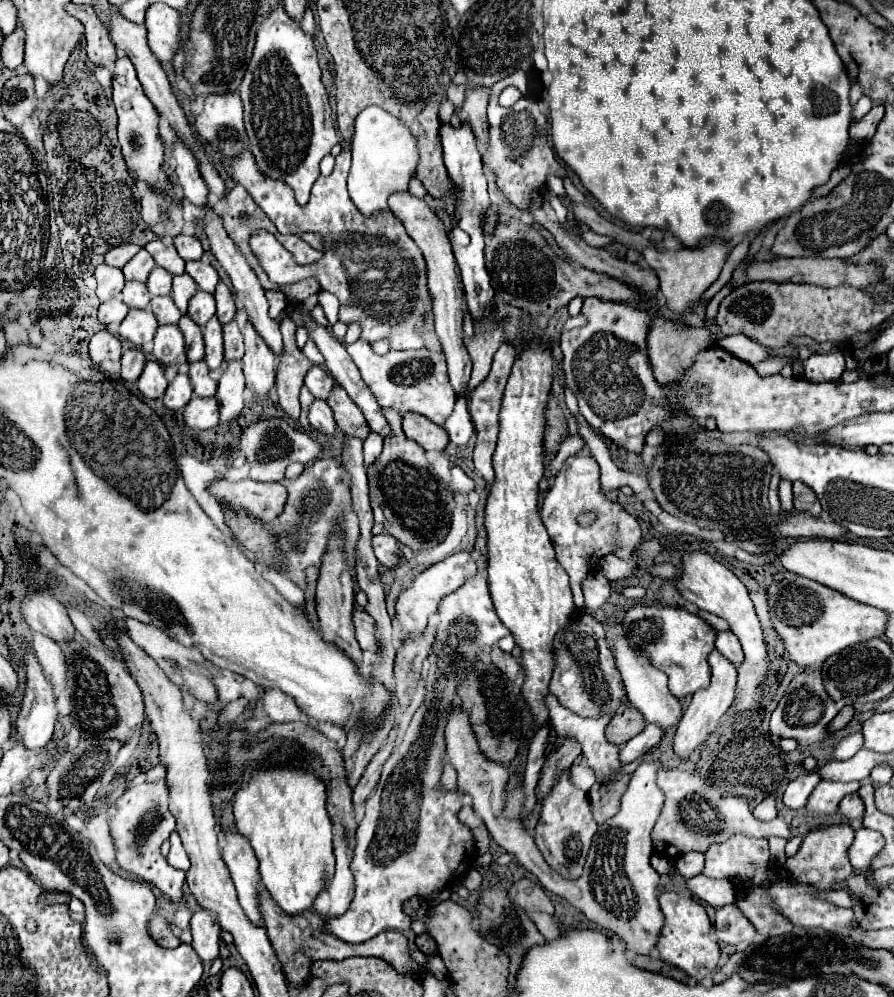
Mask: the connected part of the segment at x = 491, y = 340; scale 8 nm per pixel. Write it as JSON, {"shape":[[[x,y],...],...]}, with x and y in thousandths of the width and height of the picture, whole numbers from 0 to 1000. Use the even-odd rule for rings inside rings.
{"shape":[[[550,331],[550,333],[537,333],[532,335],[530,339],[521,341],[521,349],[523,349],[523,355],[530,363],[530,369],[528,369],[528,379],[523,383],[523,391],[528,393],[548,373],[548,365],[550,365],[550,357],[553,353],[557,351],[557,347],[564,343],[564,337],[562,337],[562,331]]]}

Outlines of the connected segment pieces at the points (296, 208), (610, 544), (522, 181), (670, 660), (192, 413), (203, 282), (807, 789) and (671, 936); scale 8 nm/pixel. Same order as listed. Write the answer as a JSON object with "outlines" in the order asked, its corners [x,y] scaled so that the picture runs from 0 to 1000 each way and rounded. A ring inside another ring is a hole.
{"outlines":[[[[389,148],[376,156],[371,175],[353,181],[342,207],[336,207],[329,201],[327,189],[318,183],[298,179],[289,171],[280,150],[266,154],[264,158],[246,156],[246,160],[260,181],[271,185],[286,205],[300,215],[311,233],[333,237],[348,233],[361,238],[362,271],[347,271],[345,277],[353,277],[360,291],[371,293],[380,301],[380,323],[400,323],[405,327],[403,339],[412,345],[434,339],[438,343],[438,351],[474,349],[470,327],[474,327],[474,315],[483,315],[483,297],[479,295],[474,257],[438,213],[407,219],[403,211],[398,211],[387,191],[387,177],[391,171]]],[[[660,453],[638,457],[629,465],[626,473],[620,477],[620,483],[604,512],[606,524],[622,552],[622,560],[638,578],[638,590],[642,596],[644,610],[653,610],[653,598],[649,588],[651,588],[651,582],[658,578],[658,574],[664,572],[678,556],[686,555],[692,560],[705,560],[709,548],[714,548],[718,540],[718,533],[711,520],[671,493],[669,479],[671,479],[669,463],[662,459]],[[660,512],[669,516],[669,522],[662,528],[653,530],[647,526],[647,518]]],[[[584,70],[573,72],[568,78],[562,78],[548,88],[548,104],[546,104],[546,122],[548,122],[548,142],[546,150],[539,154],[541,164],[555,173],[557,189],[562,195],[582,211],[591,211],[593,207],[593,195],[600,191],[606,191],[611,185],[613,175],[622,175],[626,179],[633,177],[631,166],[620,154],[615,134],[611,130],[611,116],[604,112],[604,106],[600,100],[591,96],[591,80]],[[566,86],[577,86],[584,92],[584,98],[570,106],[562,108],[557,104],[557,94]]],[[[709,608],[700,614],[696,626],[705,646],[725,654],[729,666],[747,678],[747,690],[756,700],[765,700],[794,688],[792,656],[799,652],[801,632],[790,622],[767,610]]],[[[215,399],[206,409],[206,425],[219,431],[235,431],[244,425],[242,399]]],[[[226,261],[210,263],[208,265],[208,273],[217,279],[217,283],[221,285],[224,291],[239,295],[239,289],[242,289],[242,285],[244,285],[246,279],[244,279],[244,273],[235,265],[230,265]]],[[[913,774],[906,776],[897,776],[890,782],[886,782],[875,798],[875,804],[879,806],[879,810],[884,812],[895,812],[902,808],[906,794],[911,792],[911,788],[917,784],[917,778]]],[[[743,895],[738,897],[738,911],[745,919],[745,927],[740,931],[740,939],[734,949],[738,961],[765,973],[770,979],[779,983],[785,983],[790,977],[799,975],[805,963],[805,951],[799,941],[799,933],[787,909],[774,901],[761,901],[754,895]]]]}

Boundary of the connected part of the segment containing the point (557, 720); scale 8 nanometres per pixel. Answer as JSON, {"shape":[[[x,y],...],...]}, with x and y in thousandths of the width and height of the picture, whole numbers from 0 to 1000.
{"shape":[[[613,696],[611,698],[611,710],[615,714],[615,724],[622,732],[624,738],[631,738],[631,736],[638,736],[642,738],[649,746],[651,746],[651,756],[653,760],[658,762],[660,770],[664,772],[667,776],[667,784],[662,788],[662,792],[658,794],[658,800],[660,800],[660,812],[664,816],[664,822],[669,826],[676,826],[680,820],[685,820],[691,812],[694,812],[694,800],[698,796],[698,792],[702,790],[702,784],[705,784],[705,776],[698,776],[694,774],[696,772],[696,764],[691,760],[694,756],[694,748],[687,748],[682,744],[678,744],[678,738],[676,738],[676,730],[678,730],[678,720],[649,720],[644,716],[640,716],[638,712],[629,710],[624,706],[624,700],[620,696]]]}

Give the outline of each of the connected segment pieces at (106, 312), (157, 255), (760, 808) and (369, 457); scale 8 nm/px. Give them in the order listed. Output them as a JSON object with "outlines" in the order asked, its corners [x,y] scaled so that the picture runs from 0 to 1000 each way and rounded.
{"outlines":[[[[125,299],[121,303],[114,303],[112,305],[112,311],[110,311],[110,321],[114,325],[123,325],[123,323],[136,323],[143,315],[143,307],[134,301],[134,299]]],[[[172,241],[161,247],[177,267],[188,271],[190,275],[206,275],[206,261],[197,255],[197,249],[192,245],[183,245],[181,241]]],[[[859,798],[857,802],[852,802],[846,810],[843,810],[843,818],[859,824],[864,820],[868,820],[868,800]]],[[[416,433],[407,441],[407,465],[414,467],[416,461],[421,461],[425,457],[425,451],[427,451],[427,439],[421,433]]]]}

